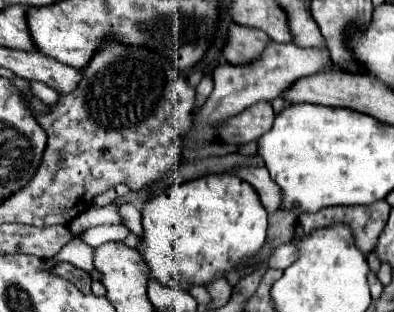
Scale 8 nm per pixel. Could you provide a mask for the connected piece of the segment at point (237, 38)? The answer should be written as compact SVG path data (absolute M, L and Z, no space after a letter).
M230 24L228 40L222 48L222 54L230 64L248 64L264 50L268 42L270 38L262 30L240 26L240 24Z

